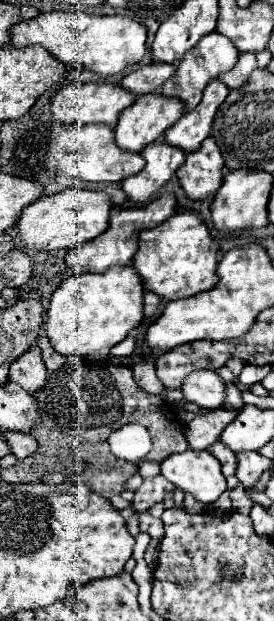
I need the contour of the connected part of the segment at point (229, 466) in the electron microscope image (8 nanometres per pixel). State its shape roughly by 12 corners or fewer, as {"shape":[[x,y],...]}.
{"shape":[[222,442],[210,452],[220,460],[226,478],[236,474],[236,456]]}

